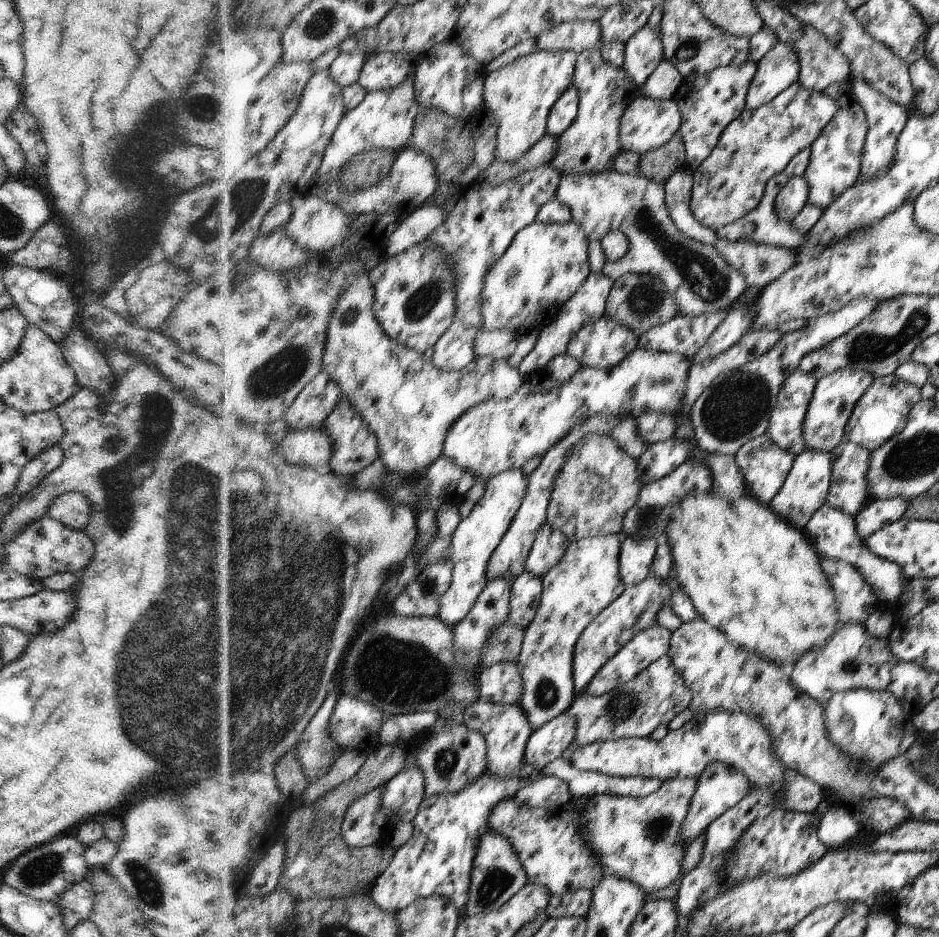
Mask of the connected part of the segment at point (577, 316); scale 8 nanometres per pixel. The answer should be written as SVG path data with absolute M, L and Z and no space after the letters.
M592 271L587 277L583 287L572 296L567 303L563 305L561 312L552 320L544 329L540 330L539 341L536 347L526 356L518 366L519 372L524 376L530 377L541 370L546 370L547 365L557 356L567 353L567 345L570 343L572 336L575 336L583 327L588 324L596 323L606 314L607 300L610 296L611 289L614 287L612 278L605 276L601 271Z

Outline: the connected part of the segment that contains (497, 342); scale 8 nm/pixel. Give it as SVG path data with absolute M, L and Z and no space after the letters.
M506 328L481 331L475 341L475 357L490 356L496 359L510 359L517 350L517 337Z

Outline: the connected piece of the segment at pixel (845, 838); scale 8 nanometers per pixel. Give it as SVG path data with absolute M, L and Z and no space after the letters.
M846 806L842 808L834 807L820 818L818 836L828 850L850 844L861 830L861 826Z

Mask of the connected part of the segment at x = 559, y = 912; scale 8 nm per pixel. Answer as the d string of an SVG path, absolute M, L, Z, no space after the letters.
M580 889L564 895L552 895L547 907L551 919L563 917L586 917L590 912L593 894L590 889Z

